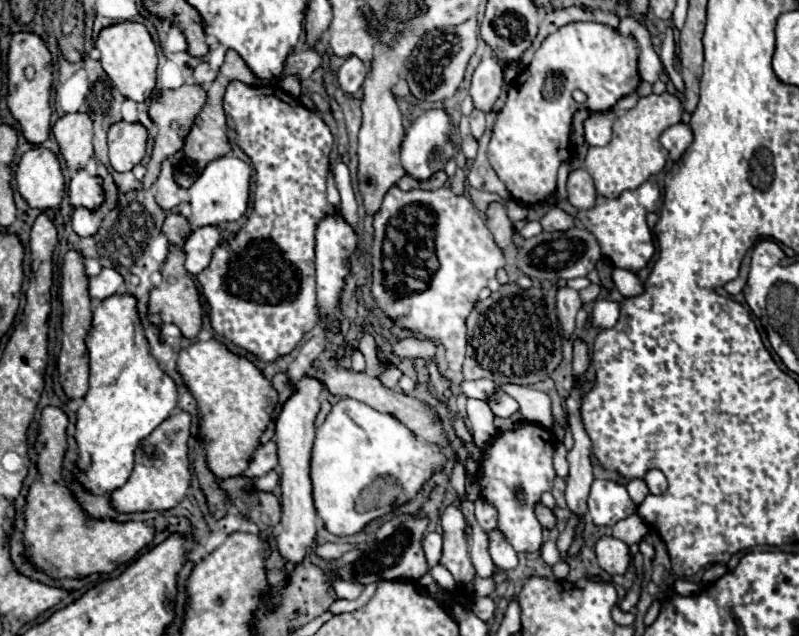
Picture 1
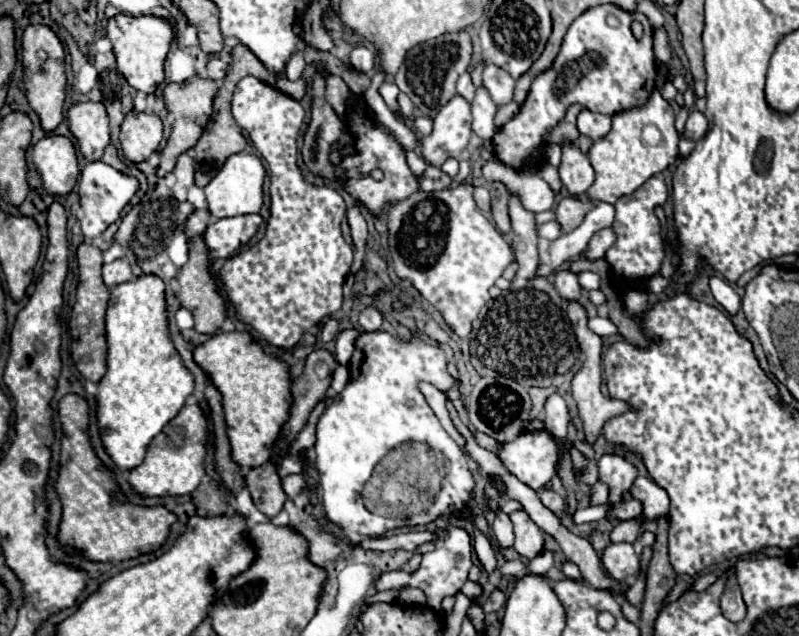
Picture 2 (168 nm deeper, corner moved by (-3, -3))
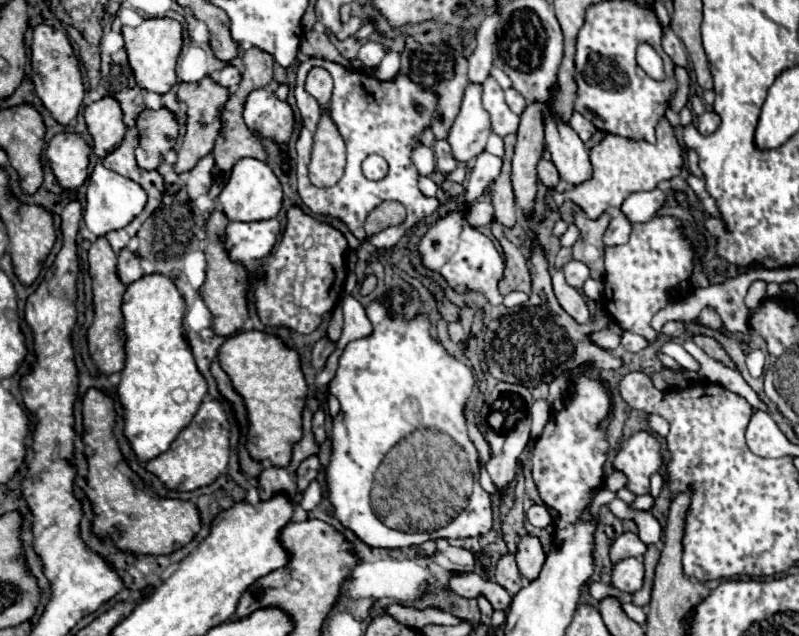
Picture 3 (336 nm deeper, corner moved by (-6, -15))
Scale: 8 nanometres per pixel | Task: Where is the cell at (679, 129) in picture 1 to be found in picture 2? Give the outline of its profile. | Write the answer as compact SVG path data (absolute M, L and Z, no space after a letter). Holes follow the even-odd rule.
M691 110L689 118L687 118L687 124L685 124L685 132L683 136L689 138L689 140L701 140L707 132L707 118L703 112L697 112L697 110Z

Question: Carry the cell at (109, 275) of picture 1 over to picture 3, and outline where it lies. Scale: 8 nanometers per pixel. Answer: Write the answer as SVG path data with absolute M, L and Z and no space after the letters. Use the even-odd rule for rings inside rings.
M122 248L118 254L118 276L120 280L128 286L134 280L142 276L142 266L140 266L140 256L128 248Z

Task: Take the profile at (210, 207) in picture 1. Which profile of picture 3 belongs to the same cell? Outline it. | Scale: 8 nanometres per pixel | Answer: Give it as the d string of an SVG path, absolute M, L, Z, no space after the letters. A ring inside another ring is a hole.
M242 158L234 164L232 176L228 184L224 186L220 194L220 206L228 220L240 220L240 222L256 222L256 220L268 220L276 218L276 214L282 208L282 186L272 168L256 158Z

